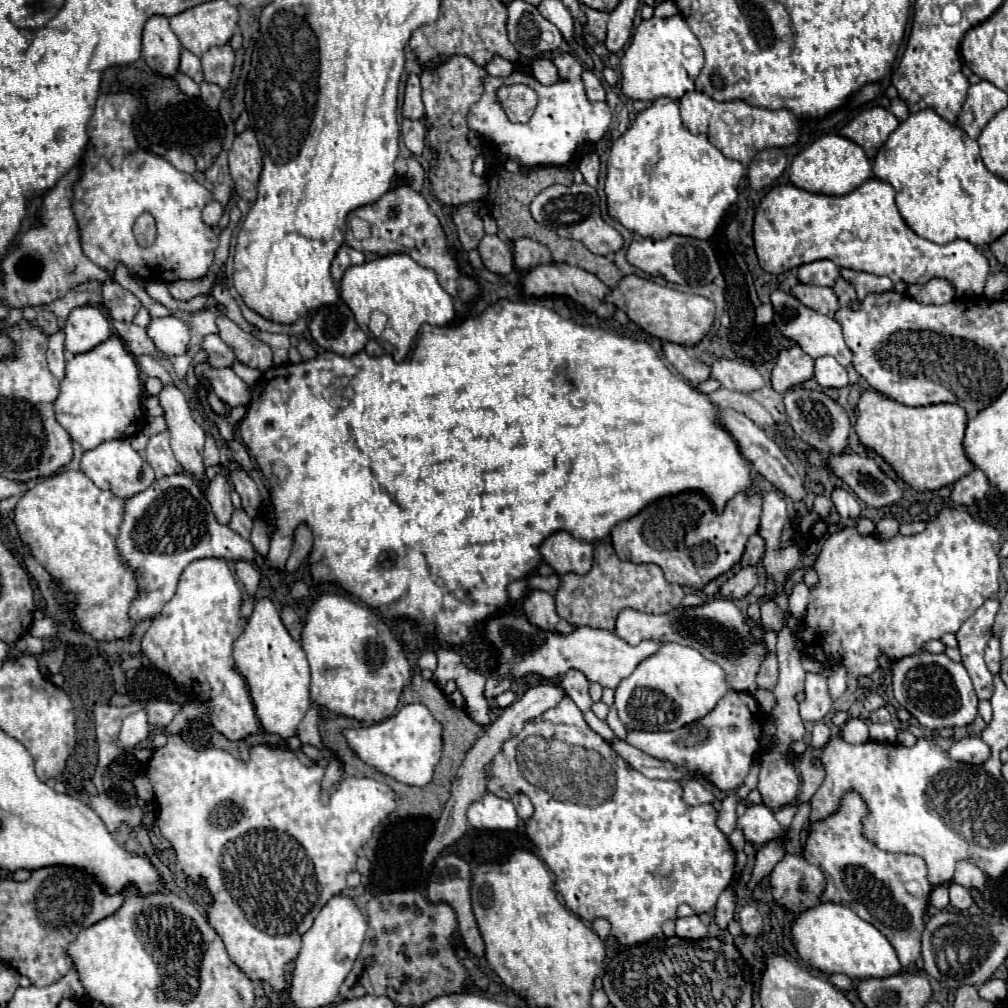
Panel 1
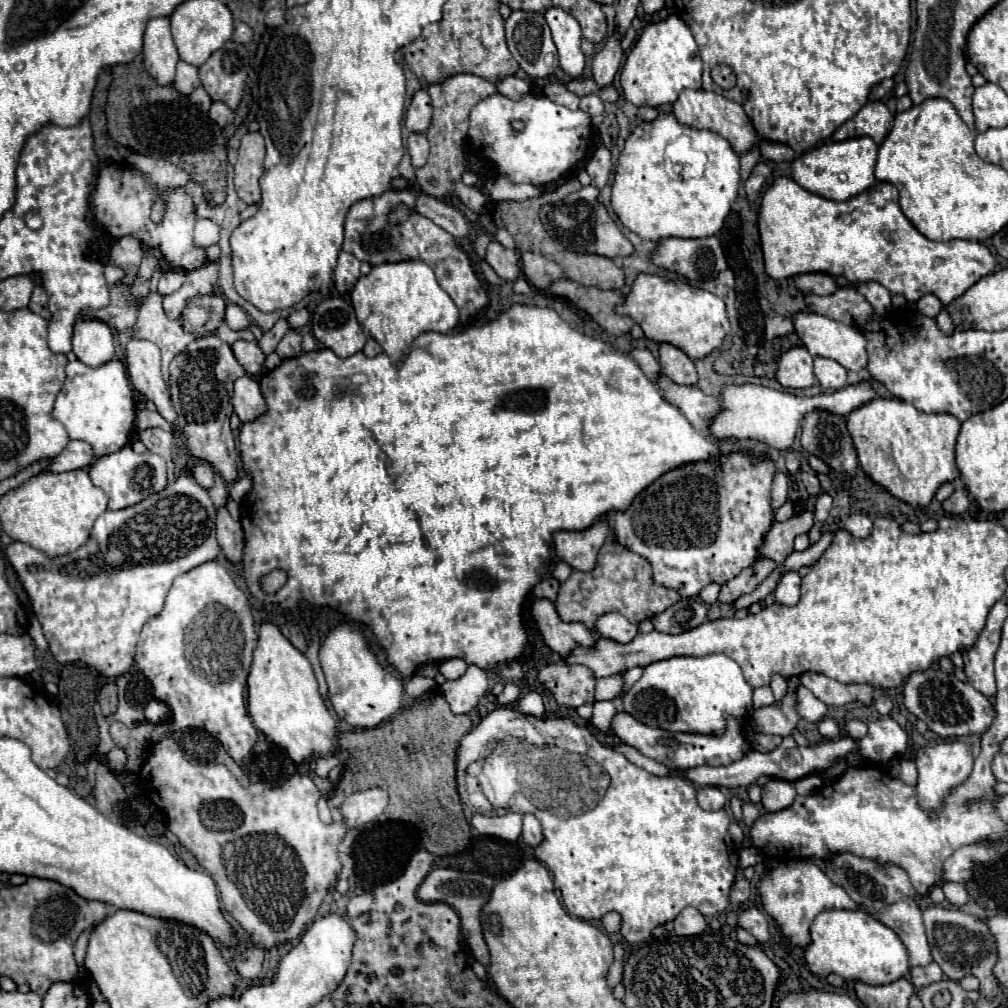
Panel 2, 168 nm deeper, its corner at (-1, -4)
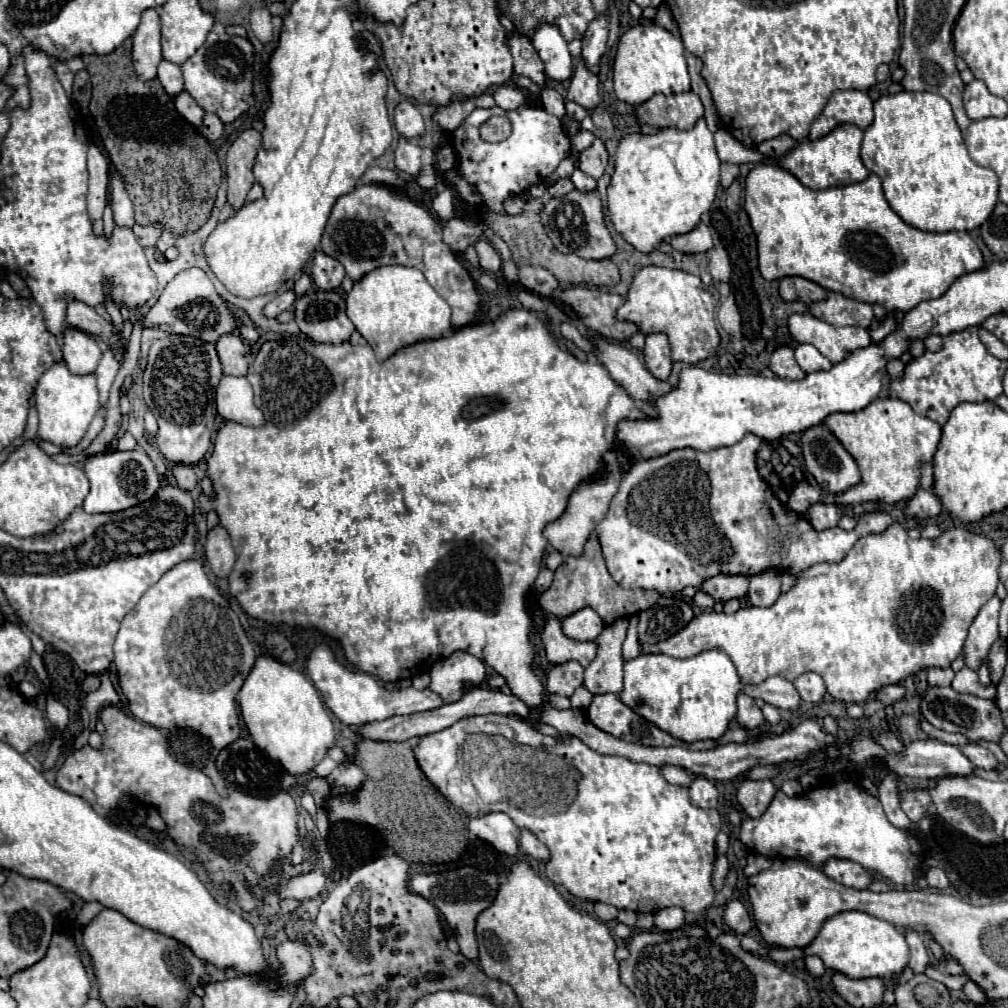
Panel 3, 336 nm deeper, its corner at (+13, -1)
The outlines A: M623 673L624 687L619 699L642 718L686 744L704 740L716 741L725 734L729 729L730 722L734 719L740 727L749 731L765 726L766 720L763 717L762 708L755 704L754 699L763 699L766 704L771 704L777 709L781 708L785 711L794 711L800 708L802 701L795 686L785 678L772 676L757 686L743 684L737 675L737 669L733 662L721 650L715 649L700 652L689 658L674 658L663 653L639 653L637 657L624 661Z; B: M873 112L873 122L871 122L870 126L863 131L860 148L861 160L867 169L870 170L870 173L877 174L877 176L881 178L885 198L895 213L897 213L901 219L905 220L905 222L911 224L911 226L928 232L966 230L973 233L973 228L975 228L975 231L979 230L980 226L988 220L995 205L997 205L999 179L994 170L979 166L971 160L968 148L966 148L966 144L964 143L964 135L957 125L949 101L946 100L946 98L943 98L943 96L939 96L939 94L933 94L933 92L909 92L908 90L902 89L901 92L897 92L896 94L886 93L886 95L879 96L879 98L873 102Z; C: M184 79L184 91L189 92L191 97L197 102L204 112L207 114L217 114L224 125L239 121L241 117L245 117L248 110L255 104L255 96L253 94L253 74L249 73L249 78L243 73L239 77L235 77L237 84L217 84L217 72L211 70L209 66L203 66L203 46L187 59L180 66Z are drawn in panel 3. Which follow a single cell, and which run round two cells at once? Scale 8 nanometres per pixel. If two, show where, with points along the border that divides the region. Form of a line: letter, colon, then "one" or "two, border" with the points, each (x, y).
A: two, border (754, 698), (743, 690), (736, 696), (736, 718)
B: one
C: one

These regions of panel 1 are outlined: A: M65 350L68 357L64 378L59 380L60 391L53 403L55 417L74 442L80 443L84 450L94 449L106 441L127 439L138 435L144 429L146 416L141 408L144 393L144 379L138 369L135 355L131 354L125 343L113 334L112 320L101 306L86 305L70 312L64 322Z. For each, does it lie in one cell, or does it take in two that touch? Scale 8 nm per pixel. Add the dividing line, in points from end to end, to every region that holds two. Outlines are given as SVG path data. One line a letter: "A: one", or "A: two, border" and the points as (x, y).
A: two, border (113, 334), (86, 352), (70, 355)

